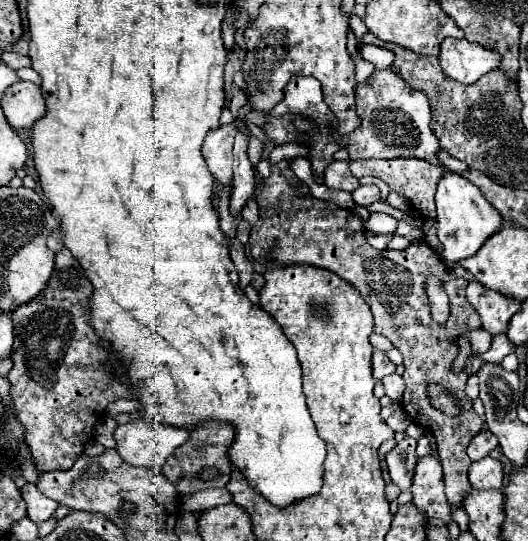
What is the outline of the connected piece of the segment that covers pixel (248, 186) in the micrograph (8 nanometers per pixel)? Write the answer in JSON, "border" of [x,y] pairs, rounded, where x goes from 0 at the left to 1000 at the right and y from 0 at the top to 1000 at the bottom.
{"border":[[[451,246],[443,264],[443,357],[436,368],[439,397],[451,397],[466,379],[470,364],[481,357],[481,316],[466,287],[466,250]]]}

